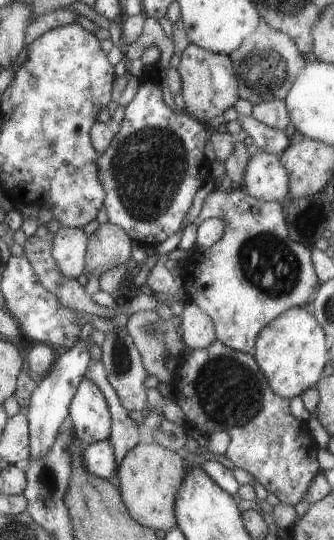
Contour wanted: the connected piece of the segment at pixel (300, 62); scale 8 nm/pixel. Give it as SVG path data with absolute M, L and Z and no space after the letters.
M264 21L230 56L240 84L239 97L253 106L278 99L286 100L297 74L308 64L289 34L271 28Z

